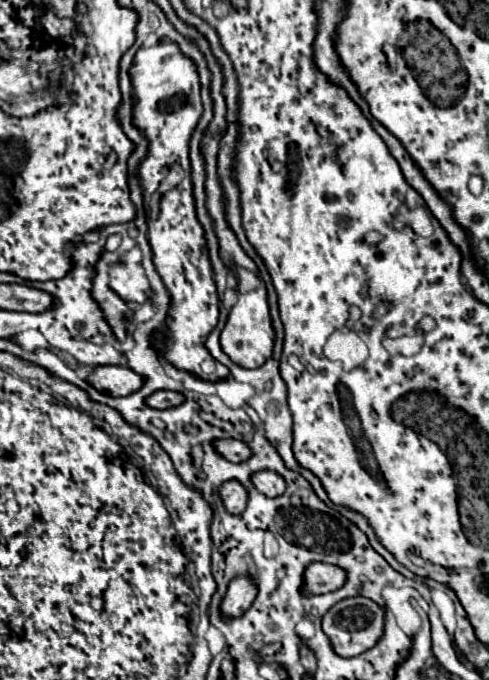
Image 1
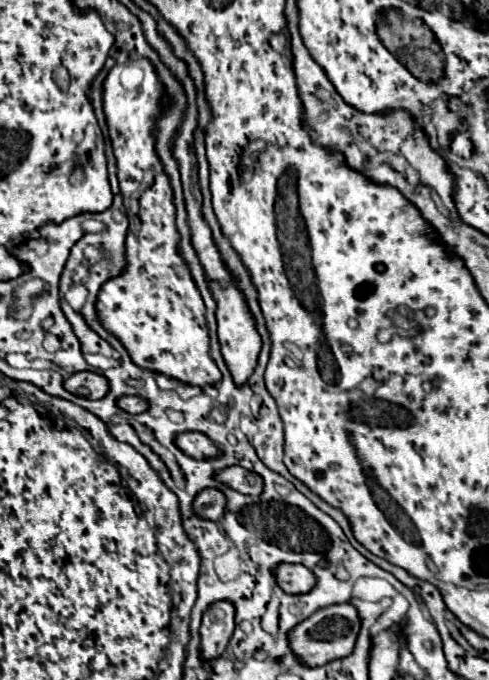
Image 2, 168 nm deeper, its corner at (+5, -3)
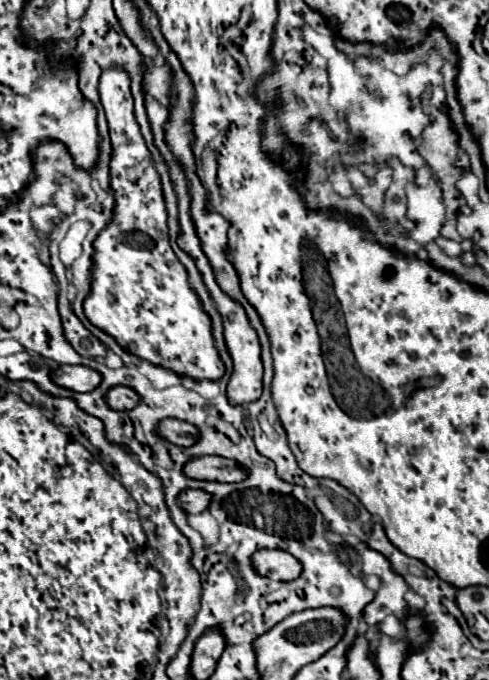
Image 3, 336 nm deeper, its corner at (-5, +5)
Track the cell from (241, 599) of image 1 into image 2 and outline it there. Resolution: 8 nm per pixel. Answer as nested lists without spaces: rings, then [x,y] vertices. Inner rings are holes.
[[[229,600],[213,602],[203,614],[201,656],[211,660],[225,654],[225,648],[233,634],[233,626],[235,626],[235,606]]]

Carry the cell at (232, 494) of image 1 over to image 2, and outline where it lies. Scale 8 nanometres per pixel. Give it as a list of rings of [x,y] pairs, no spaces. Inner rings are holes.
[[[205,488],[205,490],[201,490],[201,494],[197,494],[197,498],[193,502],[193,508],[195,508],[197,516],[209,518],[213,522],[223,520],[225,506],[227,506],[225,494],[221,490],[217,490],[217,488]]]

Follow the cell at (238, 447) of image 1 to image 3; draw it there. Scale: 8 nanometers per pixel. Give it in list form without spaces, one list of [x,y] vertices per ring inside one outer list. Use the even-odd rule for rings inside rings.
[[[175,418],[161,420],[157,424],[155,432],[163,440],[167,440],[167,442],[171,442],[175,446],[183,446],[183,448],[193,446],[197,442],[197,438],[199,438],[199,430],[195,426],[191,426],[189,422],[183,422],[183,420],[175,420]]]

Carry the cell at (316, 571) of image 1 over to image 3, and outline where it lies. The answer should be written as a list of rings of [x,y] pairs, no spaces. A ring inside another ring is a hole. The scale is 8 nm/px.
[[[261,548],[251,556],[251,564],[257,574],[269,580],[295,580],[301,574],[301,564],[285,550]]]

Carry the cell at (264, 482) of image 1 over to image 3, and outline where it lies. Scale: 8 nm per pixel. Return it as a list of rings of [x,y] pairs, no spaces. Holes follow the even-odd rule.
[[[199,456],[191,458],[183,466],[183,474],[195,480],[217,480],[217,482],[241,482],[243,470],[235,460],[221,456]]]

